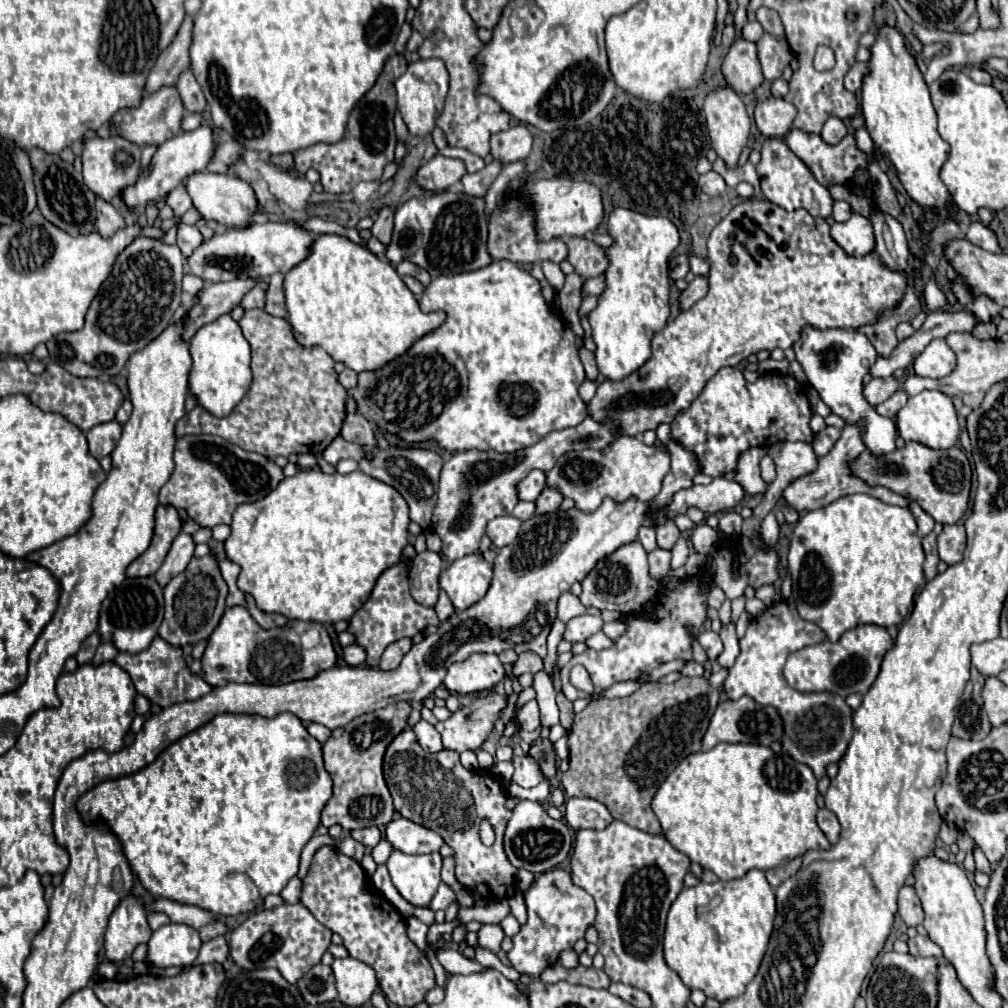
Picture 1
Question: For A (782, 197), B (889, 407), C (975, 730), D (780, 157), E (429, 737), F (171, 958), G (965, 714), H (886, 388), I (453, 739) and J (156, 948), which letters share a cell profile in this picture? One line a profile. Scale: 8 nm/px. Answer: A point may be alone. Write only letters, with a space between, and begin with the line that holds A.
A D
B
C G
E
F J
H
I

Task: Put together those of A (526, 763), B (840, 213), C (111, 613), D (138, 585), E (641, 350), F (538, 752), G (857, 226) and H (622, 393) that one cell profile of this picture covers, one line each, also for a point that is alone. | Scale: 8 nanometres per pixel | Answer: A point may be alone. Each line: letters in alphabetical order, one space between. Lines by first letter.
A
B
C D
E
F
G
H

